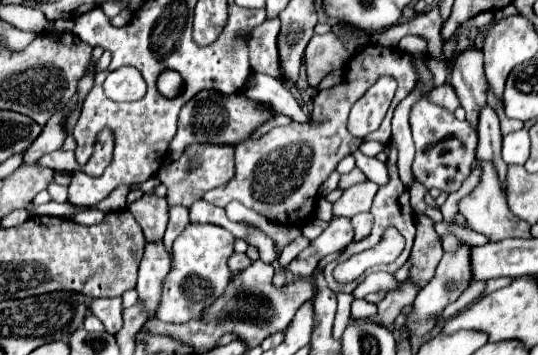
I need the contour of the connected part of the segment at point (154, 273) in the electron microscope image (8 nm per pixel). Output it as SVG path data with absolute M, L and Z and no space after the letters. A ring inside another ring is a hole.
M147 242L145 254L139 266L139 280L137 280L137 292L139 300L145 302L145 306L151 312L151 318L155 314L155 306L159 304L159 292L163 278L169 270L169 254L165 250L163 242Z

